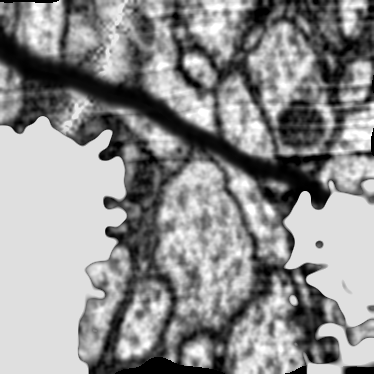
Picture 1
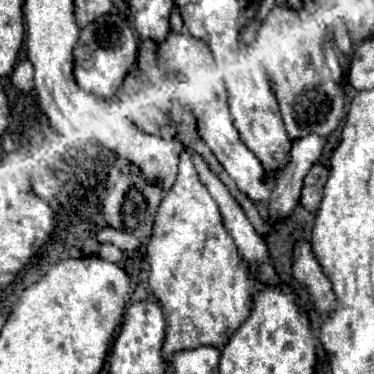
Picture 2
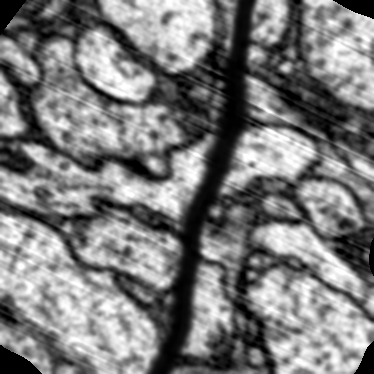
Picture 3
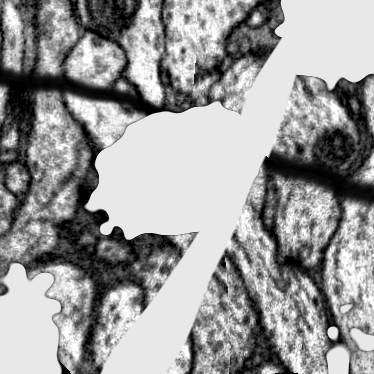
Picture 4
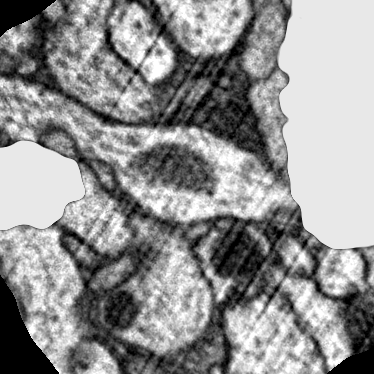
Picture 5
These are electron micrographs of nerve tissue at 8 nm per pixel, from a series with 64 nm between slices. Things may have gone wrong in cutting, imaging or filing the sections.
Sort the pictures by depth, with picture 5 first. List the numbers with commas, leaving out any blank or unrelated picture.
5, 4, 3, 1, 2

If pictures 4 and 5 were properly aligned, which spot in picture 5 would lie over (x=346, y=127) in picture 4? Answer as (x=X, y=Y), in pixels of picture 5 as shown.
(x=125, y=334)

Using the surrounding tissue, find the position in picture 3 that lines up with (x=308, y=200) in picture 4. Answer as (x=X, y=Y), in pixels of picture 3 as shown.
(x=123, y=247)

